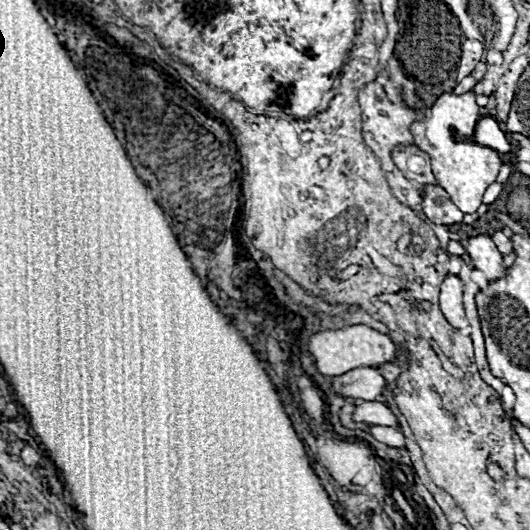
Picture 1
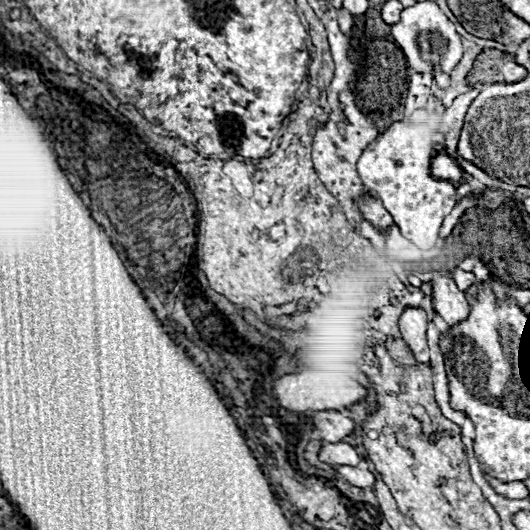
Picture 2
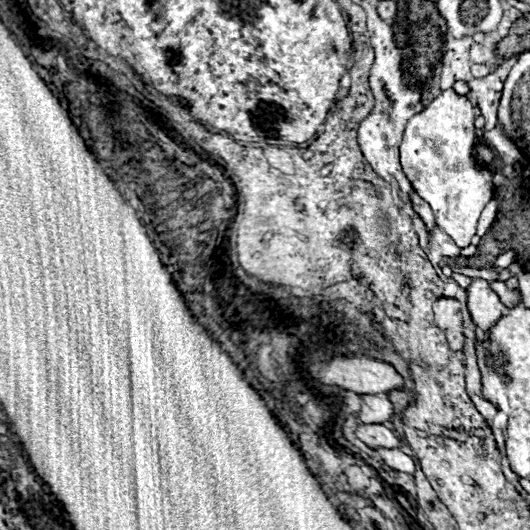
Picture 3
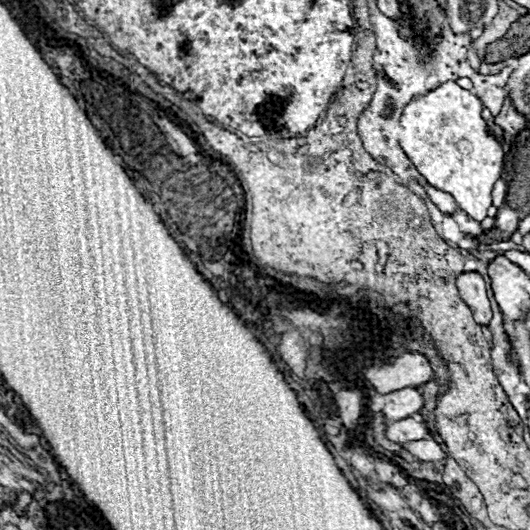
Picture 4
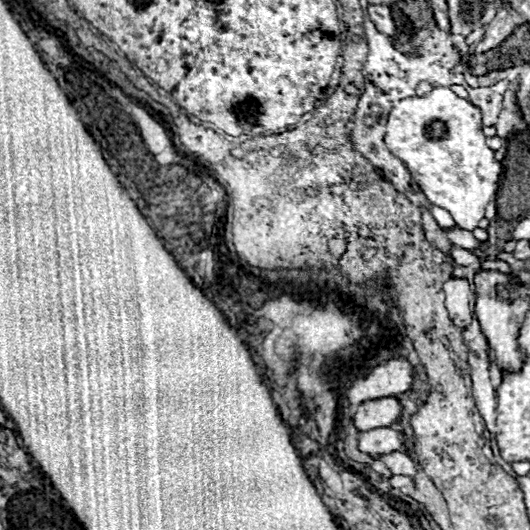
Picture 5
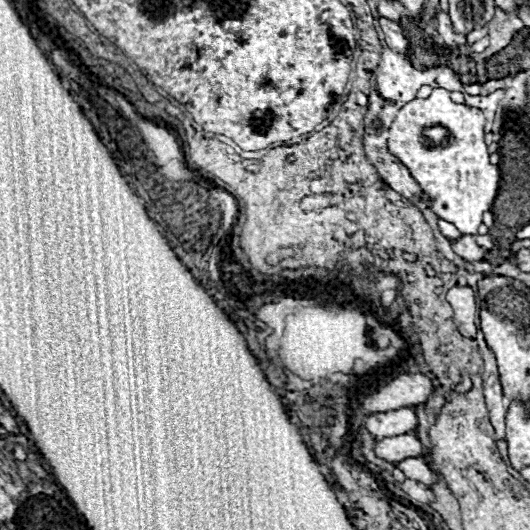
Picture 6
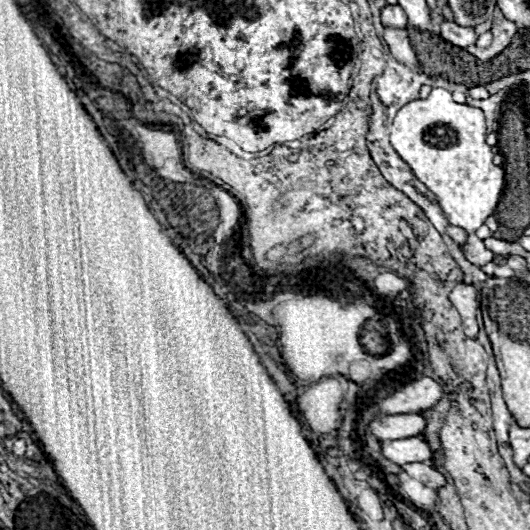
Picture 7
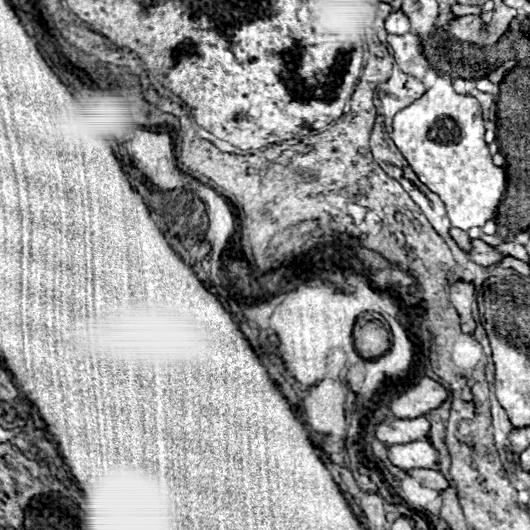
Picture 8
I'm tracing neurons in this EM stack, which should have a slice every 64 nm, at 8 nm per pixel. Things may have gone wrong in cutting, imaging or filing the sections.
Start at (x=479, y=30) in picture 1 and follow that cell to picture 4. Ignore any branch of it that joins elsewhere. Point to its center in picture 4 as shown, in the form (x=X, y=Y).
(x=470, y=4)

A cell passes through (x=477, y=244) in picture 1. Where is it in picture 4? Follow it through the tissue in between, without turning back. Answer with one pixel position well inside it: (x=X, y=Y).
(x=513, y=287)

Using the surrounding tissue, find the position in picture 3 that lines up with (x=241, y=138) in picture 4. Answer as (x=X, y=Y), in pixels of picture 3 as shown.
(x=235, y=144)

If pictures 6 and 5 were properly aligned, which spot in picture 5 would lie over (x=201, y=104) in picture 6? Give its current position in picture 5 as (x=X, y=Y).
(x=186, y=91)

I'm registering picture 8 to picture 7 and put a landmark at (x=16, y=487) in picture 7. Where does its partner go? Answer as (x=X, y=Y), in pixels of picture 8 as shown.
(x=26, y=484)

